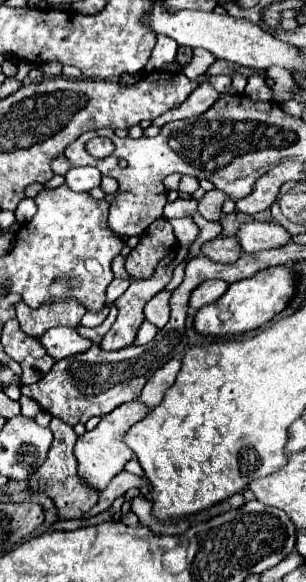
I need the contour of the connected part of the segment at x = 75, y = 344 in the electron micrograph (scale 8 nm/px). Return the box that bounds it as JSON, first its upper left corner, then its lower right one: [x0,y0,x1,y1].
[39,327,91,361]

